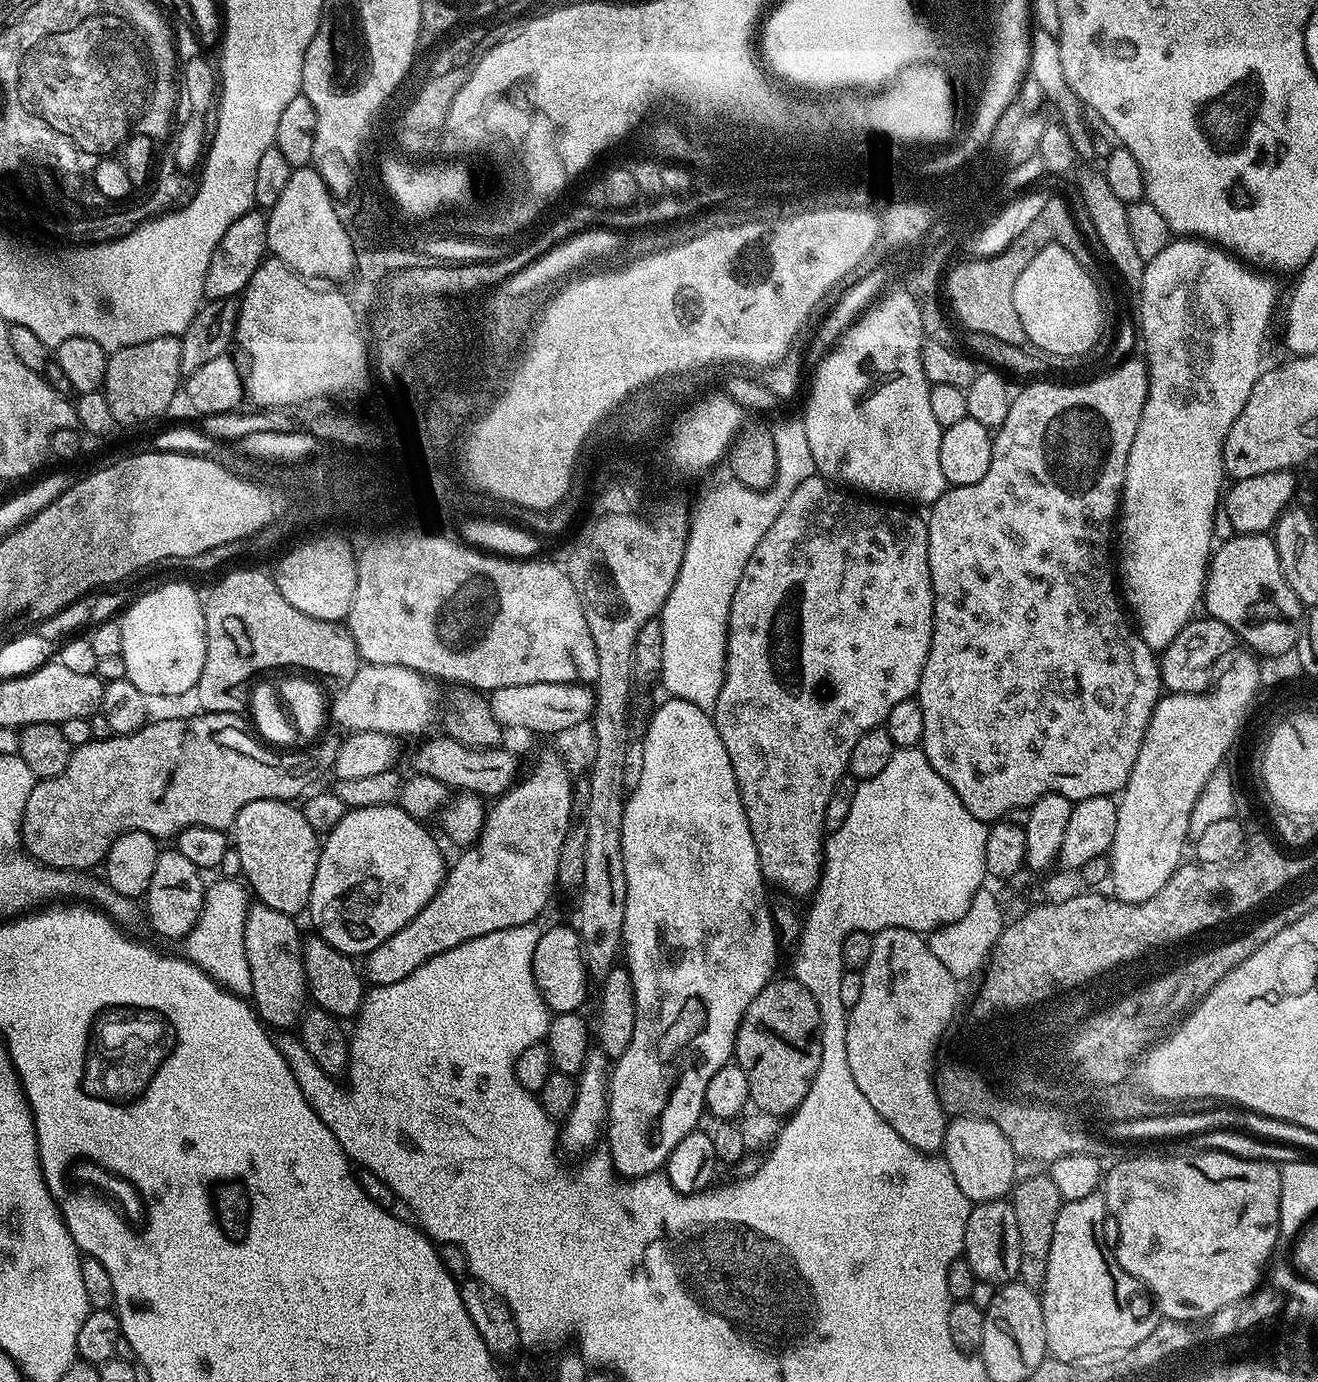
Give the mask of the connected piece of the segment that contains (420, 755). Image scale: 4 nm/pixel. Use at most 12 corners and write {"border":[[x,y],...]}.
{"border":[[425,739],[408,764],[449,790],[499,798],[520,764],[504,746]]}

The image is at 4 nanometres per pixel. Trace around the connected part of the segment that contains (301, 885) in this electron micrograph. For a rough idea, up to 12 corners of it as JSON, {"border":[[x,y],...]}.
{"border":[[255,800],[234,847],[259,903],[308,907],[322,840],[287,800]]}

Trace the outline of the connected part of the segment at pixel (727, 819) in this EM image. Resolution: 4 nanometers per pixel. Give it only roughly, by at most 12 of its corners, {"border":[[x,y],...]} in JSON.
{"border":[[665,699],[622,814],[624,1178],[667,1165],[777,975],[716,721]]}

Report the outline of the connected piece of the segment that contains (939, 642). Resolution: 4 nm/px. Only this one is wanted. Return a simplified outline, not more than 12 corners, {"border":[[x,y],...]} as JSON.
{"border":[[1148,366],[1026,385],[927,513],[930,766],[1124,791],[1162,695],[1108,569]]}

